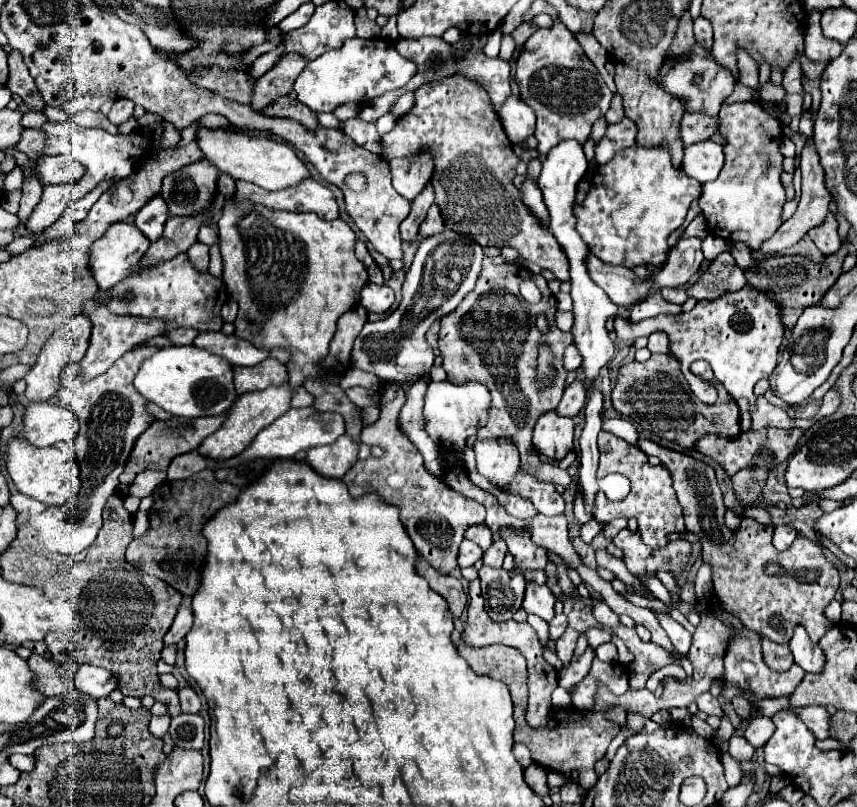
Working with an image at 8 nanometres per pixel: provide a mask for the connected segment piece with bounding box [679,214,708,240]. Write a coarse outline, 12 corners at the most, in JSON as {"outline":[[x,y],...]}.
{"outline":[[699,214],[688,225],[679,240],[699,237],[708,231],[704,216]]}

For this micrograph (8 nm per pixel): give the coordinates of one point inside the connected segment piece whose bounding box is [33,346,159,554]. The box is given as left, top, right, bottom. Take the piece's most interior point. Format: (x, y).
(111, 413)

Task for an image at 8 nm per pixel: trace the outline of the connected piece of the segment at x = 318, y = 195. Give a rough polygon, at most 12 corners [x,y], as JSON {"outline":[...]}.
{"outline":[[311,178],[279,192],[239,180],[237,196],[271,210],[339,218],[327,186]]}

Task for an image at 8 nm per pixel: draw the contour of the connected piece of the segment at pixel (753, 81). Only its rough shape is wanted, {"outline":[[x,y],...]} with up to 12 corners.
{"outline":[[745,50],[737,52],[739,82],[761,88],[755,60]]}

